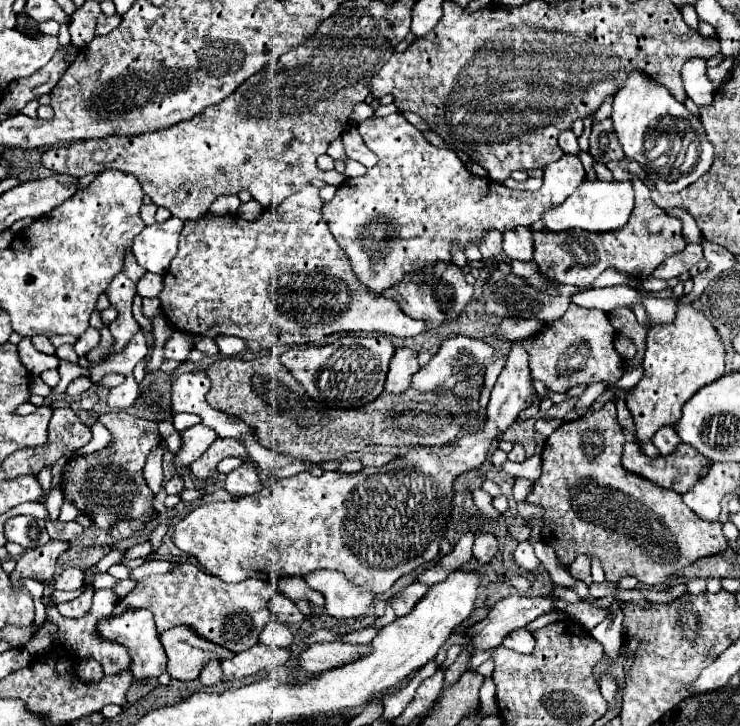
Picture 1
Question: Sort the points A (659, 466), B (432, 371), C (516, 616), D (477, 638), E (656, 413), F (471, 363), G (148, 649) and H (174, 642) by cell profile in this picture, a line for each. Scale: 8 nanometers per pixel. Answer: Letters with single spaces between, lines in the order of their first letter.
A
B F
C D
E
G
H

